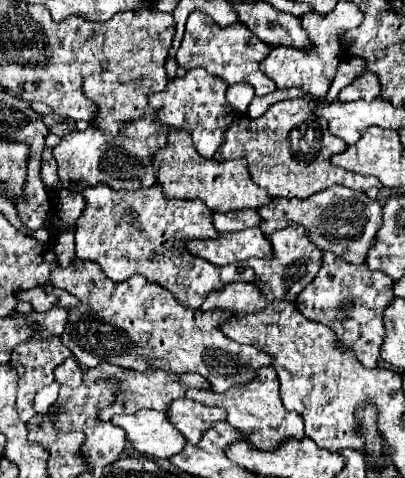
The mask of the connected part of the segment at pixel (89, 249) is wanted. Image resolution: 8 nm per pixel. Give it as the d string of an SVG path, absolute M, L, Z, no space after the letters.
M102 183L86 187L82 195L86 207L76 223L76 257L96 261L112 281L124 281L140 273L148 281L168 289L188 309L198 309L212 289L222 289L236 281L256 281L254 271L244 269L246 262L216 267L186 251L186 239L218 235L212 225L212 211L200 199L166 199L156 185L136 191L114 191Z

